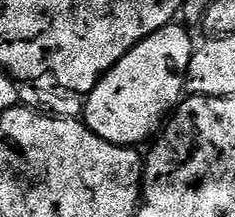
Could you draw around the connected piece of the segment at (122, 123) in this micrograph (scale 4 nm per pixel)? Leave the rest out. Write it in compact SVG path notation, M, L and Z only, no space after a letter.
M175 26L162 27L157 33L141 40L134 49L125 53L125 57L121 57L121 61L117 61L117 65L113 65L113 69L108 71L102 81L91 90L90 95L86 96L87 108L84 109L82 118L87 128L97 133L97 137L115 143L118 147L138 148L139 143L160 134L161 128L184 98L187 70L196 48L196 44L191 43L190 33L183 27Z

